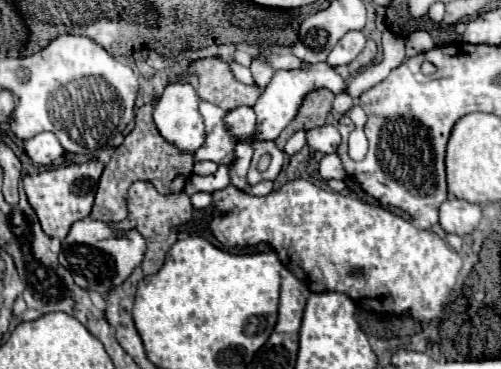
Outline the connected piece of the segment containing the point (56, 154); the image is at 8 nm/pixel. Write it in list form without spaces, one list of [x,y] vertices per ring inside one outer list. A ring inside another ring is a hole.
[[[40,132],[40,134],[32,136],[30,140],[26,140],[24,152],[30,156],[32,162],[42,164],[42,166],[56,162],[64,154],[60,142],[56,140],[56,136],[52,132]]]

